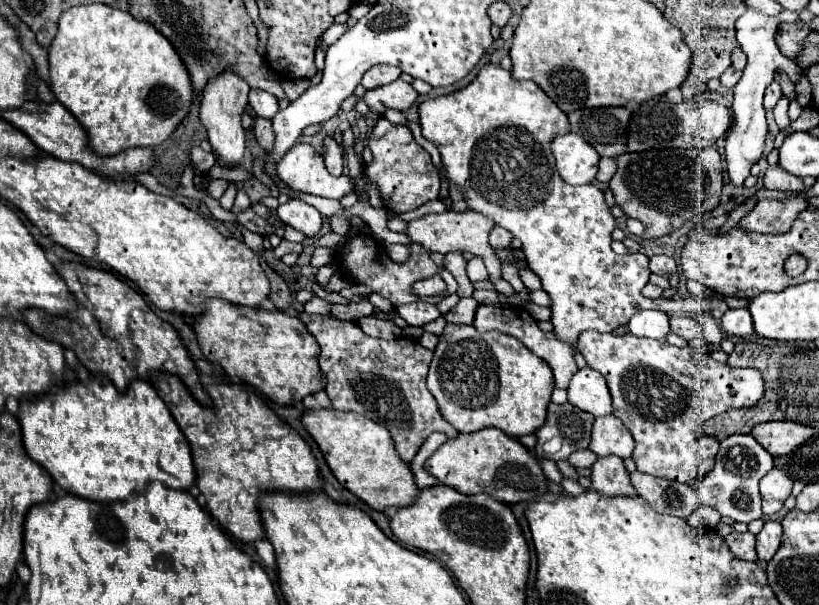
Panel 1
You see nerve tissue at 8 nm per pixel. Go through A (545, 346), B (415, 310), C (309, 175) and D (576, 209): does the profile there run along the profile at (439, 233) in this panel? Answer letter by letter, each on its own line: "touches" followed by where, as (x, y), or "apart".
A: apart
B: apart
C: apart
D: touches (482, 214)

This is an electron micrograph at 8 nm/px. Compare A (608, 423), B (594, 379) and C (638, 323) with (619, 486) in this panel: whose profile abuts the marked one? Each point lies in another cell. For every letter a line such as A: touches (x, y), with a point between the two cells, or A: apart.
A: touches (612, 454)
B: apart
C: apart

